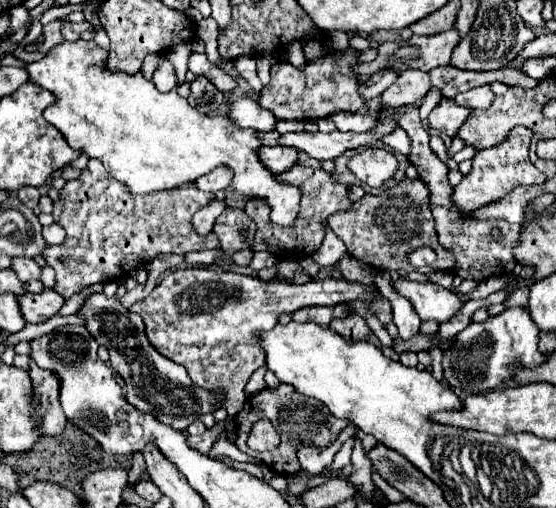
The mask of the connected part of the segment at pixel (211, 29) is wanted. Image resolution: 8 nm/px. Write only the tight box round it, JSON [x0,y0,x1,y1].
[198,18,226,66]

